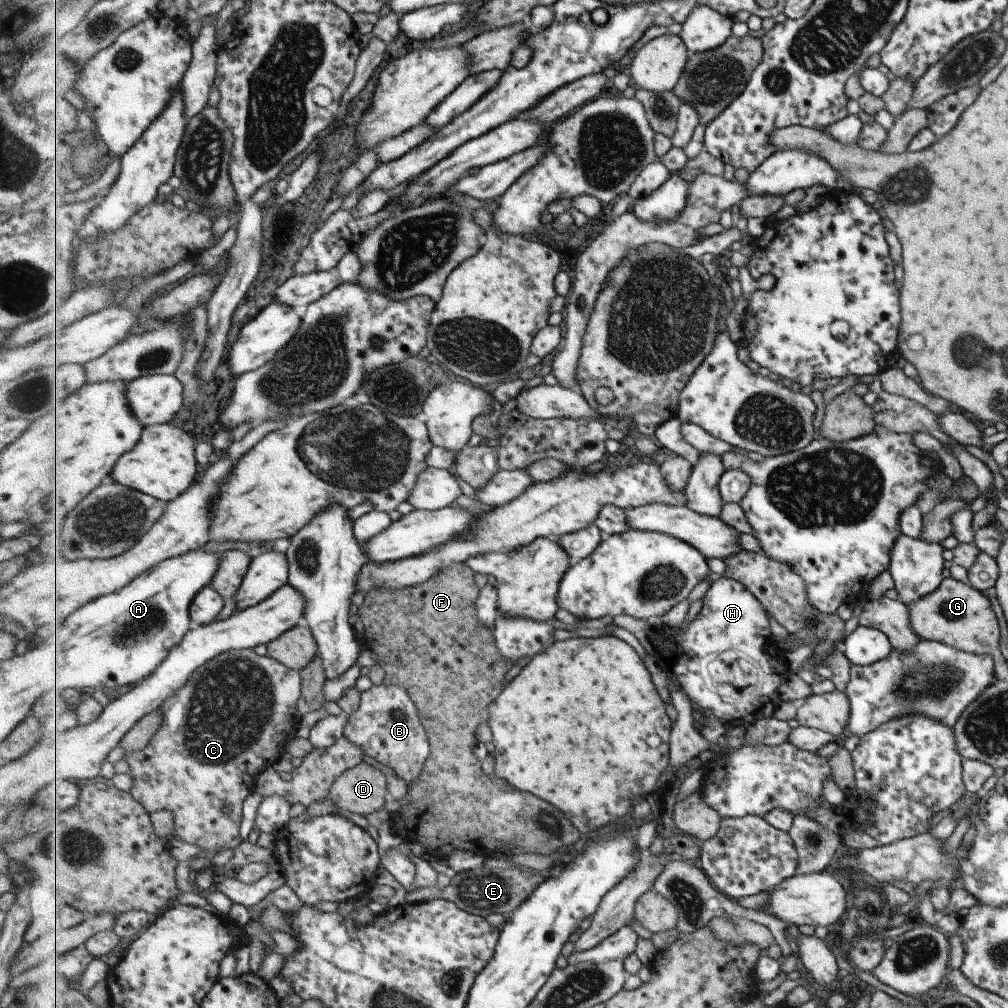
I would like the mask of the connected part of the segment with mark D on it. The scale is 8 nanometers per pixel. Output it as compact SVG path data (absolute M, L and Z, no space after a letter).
M361 763L354 769L348 770L342 774L332 786L330 790L330 800L340 809L349 810L362 816L377 812L385 806L385 802L389 801L387 788L387 778L381 770L369 766L369 764Z

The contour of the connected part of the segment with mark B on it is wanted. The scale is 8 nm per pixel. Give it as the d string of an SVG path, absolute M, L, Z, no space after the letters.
M373 684L369 690L362 693L359 708L357 712L349 714L350 720L347 723L344 736L360 746L367 755L375 758L379 763L391 767L406 783L421 778L420 774L422 774L432 754L432 745L420 718L419 709L407 690L397 685Z

